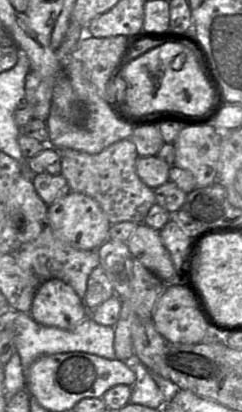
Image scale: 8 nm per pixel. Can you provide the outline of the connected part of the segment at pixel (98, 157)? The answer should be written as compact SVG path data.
M130 139L118 141L98 154L88 154L73 149L58 149L61 157L61 175L67 180L70 192L93 198L107 215L110 223L144 222L150 208L156 203L154 189L148 187L136 173L139 157Z

